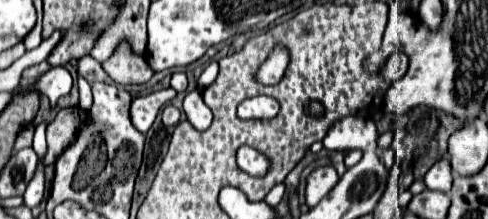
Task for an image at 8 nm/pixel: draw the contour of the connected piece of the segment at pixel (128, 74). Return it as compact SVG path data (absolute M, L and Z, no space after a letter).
M126 45L118 47L116 57L110 57L108 61L104 61L104 71L120 85L146 83L154 75L146 59L136 57Z

